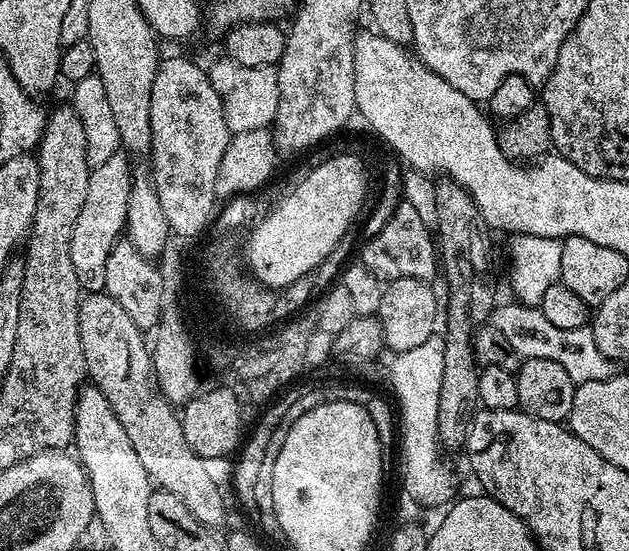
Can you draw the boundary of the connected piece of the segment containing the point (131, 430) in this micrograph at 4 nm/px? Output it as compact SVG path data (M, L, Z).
M88 292L80 299L78 312L78 332L82 336L84 368L91 385L97 386L110 400L118 424L126 428L142 468L146 468L149 479L159 489L174 492L190 512L203 526L217 528L224 522L224 498L220 495L220 486L212 479L208 471L209 463L200 458L188 446L184 435L183 421L154 384L152 373L152 355L146 345L146 334L130 320L122 304L106 292Z

